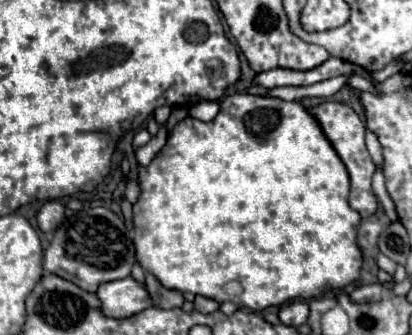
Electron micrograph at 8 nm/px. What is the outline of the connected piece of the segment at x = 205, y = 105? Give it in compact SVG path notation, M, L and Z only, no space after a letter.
M201 102L201 104L197 104L197 106L193 106L193 108L189 110L189 114L191 114L193 118L203 120L203 122L213 120L213 118L217 116L217 112L219 112L219 102Z

